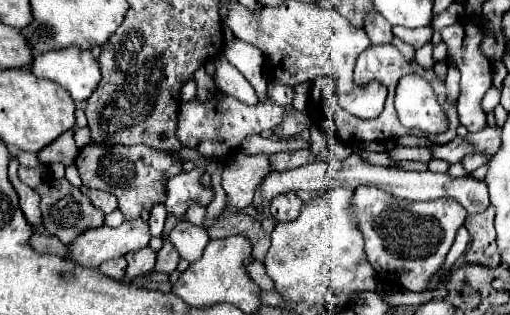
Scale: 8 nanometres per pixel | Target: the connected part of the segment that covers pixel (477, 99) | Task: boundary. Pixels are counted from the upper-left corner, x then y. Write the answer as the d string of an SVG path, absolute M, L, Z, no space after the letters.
M455 22L441 30L441 38L447 44L447 56L455 64L455 68L461 74L461 92L459 92L459 122L469 132L479 132L487 126L485 112L481 110L481 98L491 88L491 62L485 60L481 54L481 42L483 42L483 30L479 24L473 22Z

